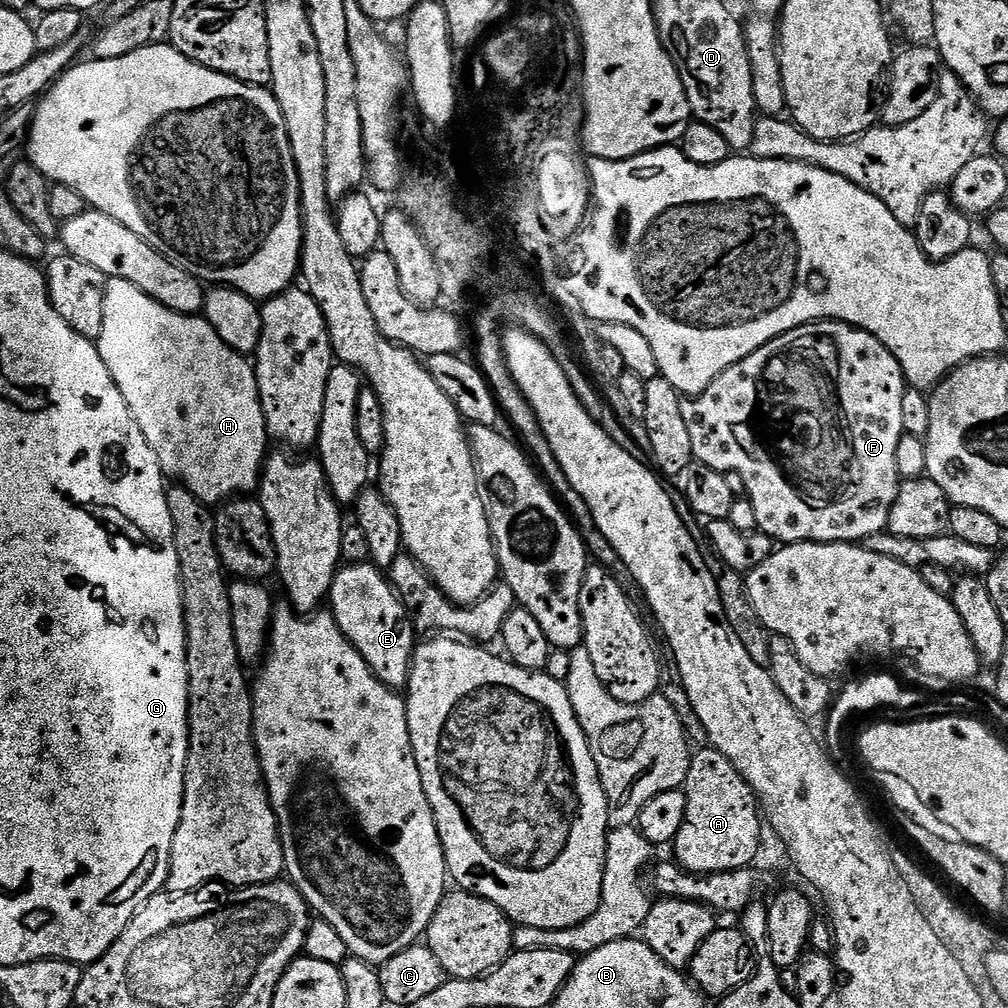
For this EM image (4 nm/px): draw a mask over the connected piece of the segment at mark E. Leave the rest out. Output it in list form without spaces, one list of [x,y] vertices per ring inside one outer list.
[[[371,562],[341,567],[326,600],[327,603],[332,603],[330,611],[342,634],[346,634],[358,654],[366,658],[372,673],[390,689],[407,689],[418,636],[400,595],[392,589],[387,575]]]

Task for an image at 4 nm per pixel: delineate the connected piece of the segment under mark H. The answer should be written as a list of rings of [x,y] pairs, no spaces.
[[[111,278],[106,286],[106,318],[102,318],[102,334],[98,347],[102,354],[102,362],[106,362],[118,390],[122,390],[122,398],[126,398],[126,406],[130,406],[134,414],[134,422],[138,422],[138,430],[142,430],[146,442],[150,442],[150,450],[154,450],[154,454],[158,457],[158,466],[162,466],[165,477],[172,479],[173,476],[176,479],[173,481],[179,482],[186,490],[190,490],[190,494],[194,494],[209,506],[219,506],[226,500],[240,498],[257,491],[264,470],[266,453],[269,451],[270,437],[260,405],[256,370],[247,355],[234,351],[230,346],[226,346],[226,342],[222,342],[222,338],[218,338],[214,326],[210,326],[210,322],[205,320],[203,315],[187,316],[170,310],[154,298],[150,298],[150,294],[138,290],[134,282]]]

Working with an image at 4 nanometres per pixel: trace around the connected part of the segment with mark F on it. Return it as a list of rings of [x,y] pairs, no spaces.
[[[822,320],[795,328],[754,350],[742,362],[722,370],[702,394],[681,399],[682,418],[686,418],[686,431],[690,434],[692,458],[695,463],[705,464],[722,473],[742,474],[742,482],[747,499],[758,514],[758,529],[770,539],[785,544],[846,544],[866,542],[874,534],[885,531],[892,513],[902,477],[898,470],[898,442],[905,436],[902,426],[902,394],[906,387],[904,371],[900,363],[869,332],[856,328],[853,324],[842,324],[839,320]]]

